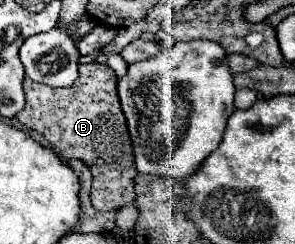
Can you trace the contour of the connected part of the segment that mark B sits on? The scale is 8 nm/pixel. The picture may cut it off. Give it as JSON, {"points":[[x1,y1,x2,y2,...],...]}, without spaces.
{"points":[[98,62,80,64,80,76,68,88,50,88,46,84,36,84,30,78,24,78,26,106,16,116,24,126,40,132,62,158,68,158,68,160,78,158,90,166,92,176,94,176,94,184,92,184,92,192,90,192,92,204,96,210,104,210,104,212,118,210,118,208,134,202,134,176,138,174,136,164,134,164,130,132,128,132,126,118,120,108,120,100,118,100,118,92,116,92,116,80,118,80,118,76,114,74,114,70,108,68,106,64,98,64]]}

